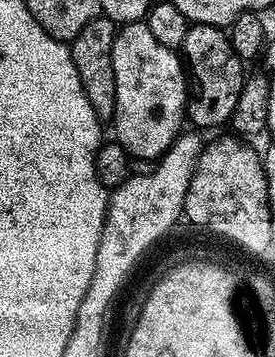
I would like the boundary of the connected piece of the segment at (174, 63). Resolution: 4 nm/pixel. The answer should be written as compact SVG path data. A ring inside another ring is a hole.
M146 21L128 22L118 27L113 40L113 76L117 76L114 141L120 142L132 159L162 158L185 126L187 76L180 55L160 44Z

